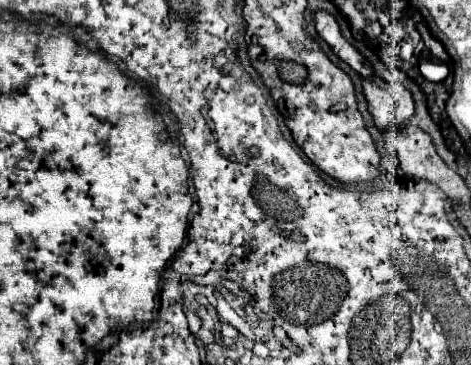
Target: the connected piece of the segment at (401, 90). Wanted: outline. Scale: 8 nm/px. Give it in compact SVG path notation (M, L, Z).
M380 76L362 78L368 112L378 130L388 130L392 124L404 124L414 114L412 94L400 82L386 82Z

